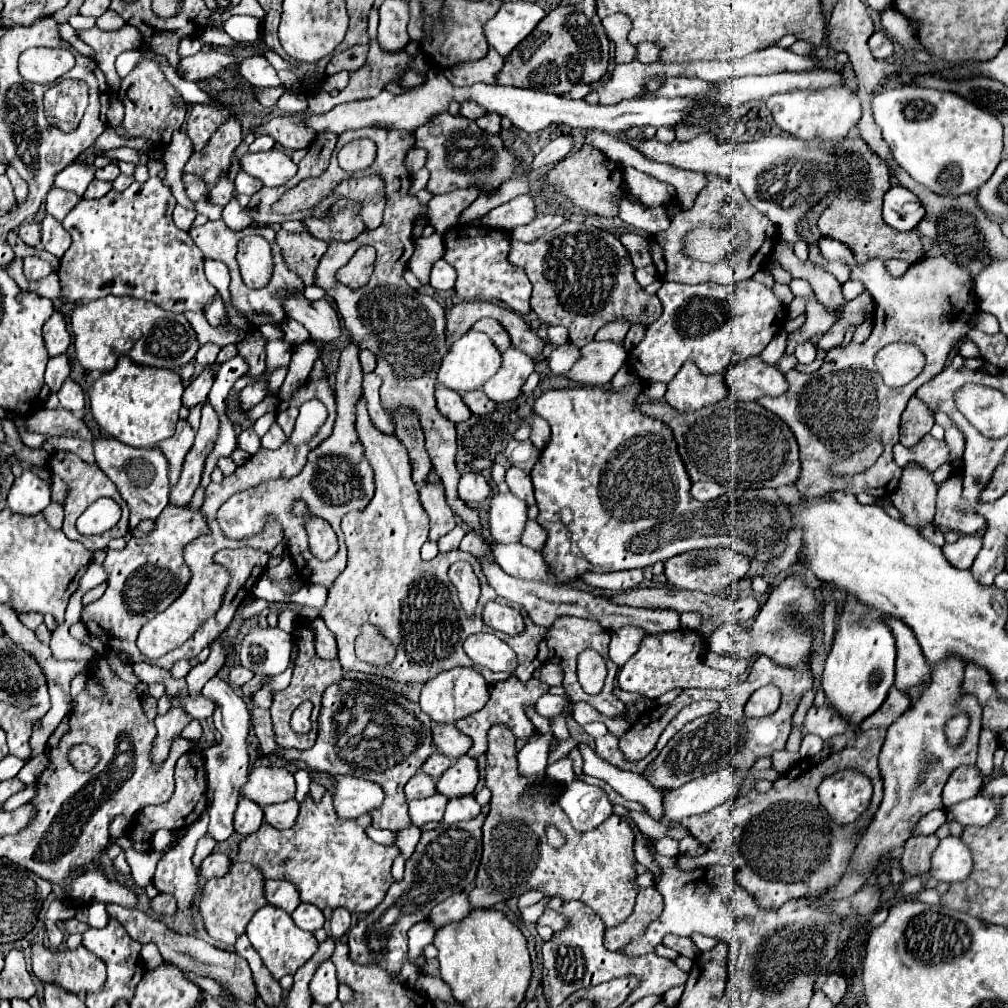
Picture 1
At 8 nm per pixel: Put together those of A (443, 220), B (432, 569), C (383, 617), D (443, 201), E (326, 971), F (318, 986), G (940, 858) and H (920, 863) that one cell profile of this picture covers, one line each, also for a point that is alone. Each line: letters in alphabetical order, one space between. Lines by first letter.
A D
B C
E F
G
H

